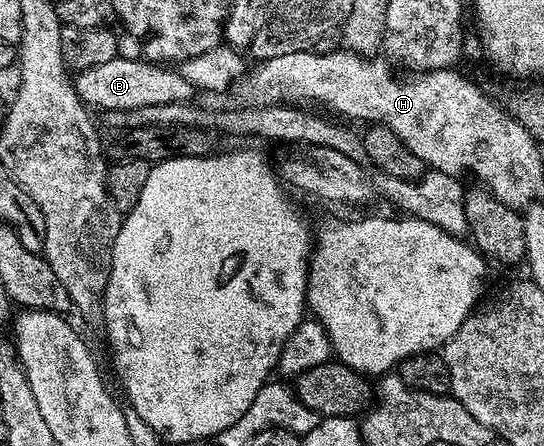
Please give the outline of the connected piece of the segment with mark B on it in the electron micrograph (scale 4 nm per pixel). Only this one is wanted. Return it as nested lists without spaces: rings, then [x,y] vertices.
[[[118,55],[114,60],[102,66],[89,66],[74,77],[75,92],[83,99],[88,109],[103,108],[108,112],[132,112],[138,108],[149,106],[165,106],[166,104],[182,104],[192,98],[193,87],[185,77],[169,66],[148,62],[142,58],[126,60]]]

